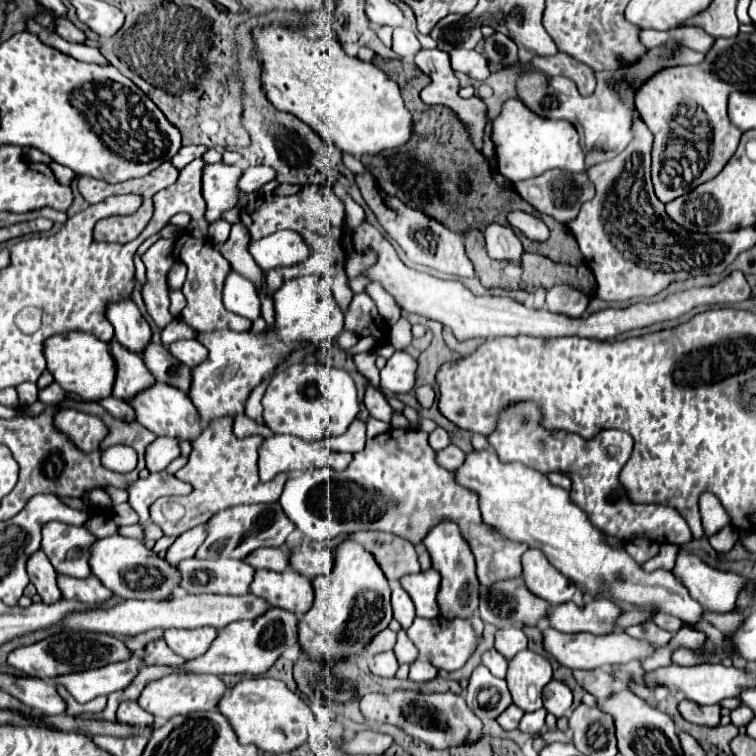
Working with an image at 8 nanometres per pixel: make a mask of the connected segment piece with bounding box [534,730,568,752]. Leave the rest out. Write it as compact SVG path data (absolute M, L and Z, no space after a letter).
M546 730L546 732L542 732L542 734L534 740L534 748L536 748L536 752L540 752L546 744L552 744L552 742L568 742L566 732L560 732L560 730Z

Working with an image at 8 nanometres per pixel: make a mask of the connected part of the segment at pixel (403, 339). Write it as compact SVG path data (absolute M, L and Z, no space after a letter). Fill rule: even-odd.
M401 317L390 327L388 339L396 350L406 348L412 341L411 324Z

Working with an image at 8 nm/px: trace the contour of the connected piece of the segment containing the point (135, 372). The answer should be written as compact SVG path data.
M116 340L110 344L110 350L112 350L112 356L116 358L116 368L118 368L114 392L112 392L114 398L124 402L132 400L136 394L140 394L140 390L148 390L148 386L156 382L156 378L144 366L144 360L138 354L128 352Z

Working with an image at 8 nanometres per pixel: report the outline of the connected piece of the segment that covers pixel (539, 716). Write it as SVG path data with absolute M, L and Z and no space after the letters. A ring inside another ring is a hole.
M540 708L540 710L536 710L536 712L530 712L530 714L524 714L524 718L520 720L520 730L522 732L526 732L526 734L532 734L532 736L536 736L536 734L540 734L542 732L542 728L544 728L544 718L546 718L546 710L544 708Z

